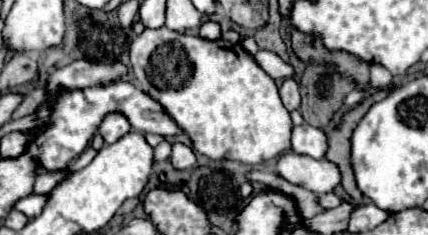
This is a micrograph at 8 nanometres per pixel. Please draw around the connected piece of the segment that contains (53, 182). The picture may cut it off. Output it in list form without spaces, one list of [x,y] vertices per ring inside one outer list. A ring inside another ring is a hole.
[[[39,168],[35,172],[35,186],[33,186],[33,192],[35,194],[49,194],[57,184],[59,180],[63,180],[67,176],[67,172],[47,172],[43,168]]]

